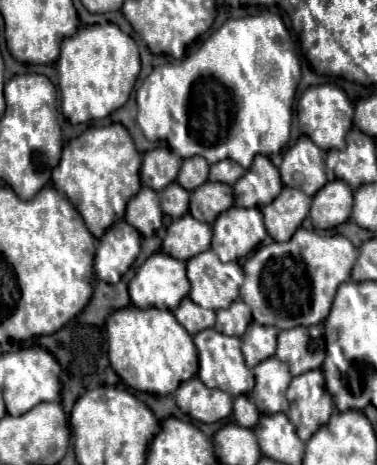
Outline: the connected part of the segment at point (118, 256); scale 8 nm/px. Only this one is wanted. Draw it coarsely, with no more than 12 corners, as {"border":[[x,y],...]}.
{"border":[[126,221],[100,239],[94,271],[118,283],[140,253],[142,235]]}

